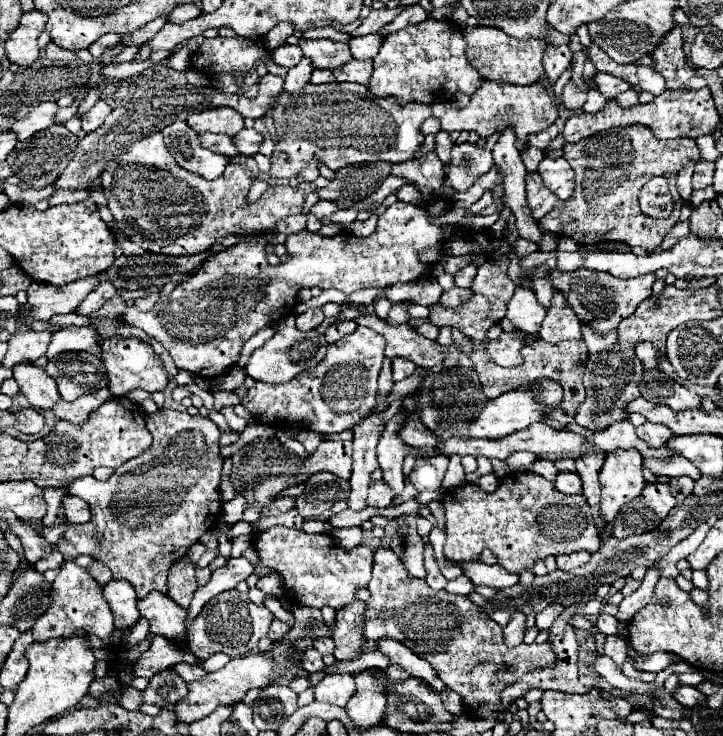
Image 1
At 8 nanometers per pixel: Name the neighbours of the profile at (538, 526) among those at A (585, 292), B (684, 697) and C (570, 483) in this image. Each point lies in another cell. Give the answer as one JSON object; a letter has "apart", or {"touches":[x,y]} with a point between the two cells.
{"A":"apart","B":"apart","C":{"touches":[564,492]}}

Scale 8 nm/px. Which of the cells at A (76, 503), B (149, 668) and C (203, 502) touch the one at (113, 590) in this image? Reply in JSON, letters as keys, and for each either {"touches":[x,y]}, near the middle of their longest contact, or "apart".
{"A":"apart","B":"apart","C":{"touches":[130,583]}}

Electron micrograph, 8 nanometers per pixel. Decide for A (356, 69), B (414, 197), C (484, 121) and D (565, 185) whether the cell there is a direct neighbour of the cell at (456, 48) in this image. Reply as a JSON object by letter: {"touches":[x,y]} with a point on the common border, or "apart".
{"A":{"touches":[371,72]},"B":"apart","C":{"touches":[441,102]},"D":"apart"}

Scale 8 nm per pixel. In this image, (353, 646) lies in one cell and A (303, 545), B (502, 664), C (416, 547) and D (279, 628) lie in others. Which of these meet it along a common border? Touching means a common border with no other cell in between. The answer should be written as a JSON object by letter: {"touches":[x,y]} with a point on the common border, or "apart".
{"A":{"touches":[347,603]},"B":{"touches":[363,623]},"C":"apart","D":"apart"}

